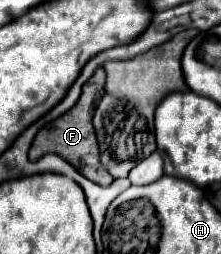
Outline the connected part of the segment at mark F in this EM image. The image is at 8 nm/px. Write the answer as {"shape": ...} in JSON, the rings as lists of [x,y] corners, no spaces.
{"shape":[[[98,68],[94,72],[94,76],[84,84],[82,88],[82,96],[78,100],[78,104],[68,110],[64,116],[60,116],[58,120],[54,120],[52,124],[48,124],[46,128],[42,128],[30,148],[30,160],[36,162],[38,158],[42,158],[44,154],[58,154],[62,156],[66,162],[70,162],[82,176],[86,176],[88,180],[100,184],[100,186],[110,186],[112,184],[112,176],[102,168],[100,164],[100,152],[98,152],[98,142],[96,142],[96,134],[94,134],[94,126],[92,126],[92,114],[96,108],[96,94],[104,92],[104,70]]]}

